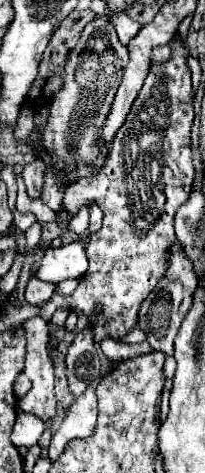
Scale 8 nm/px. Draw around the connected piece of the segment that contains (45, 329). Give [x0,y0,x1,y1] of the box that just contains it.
[19,316,57,428]

